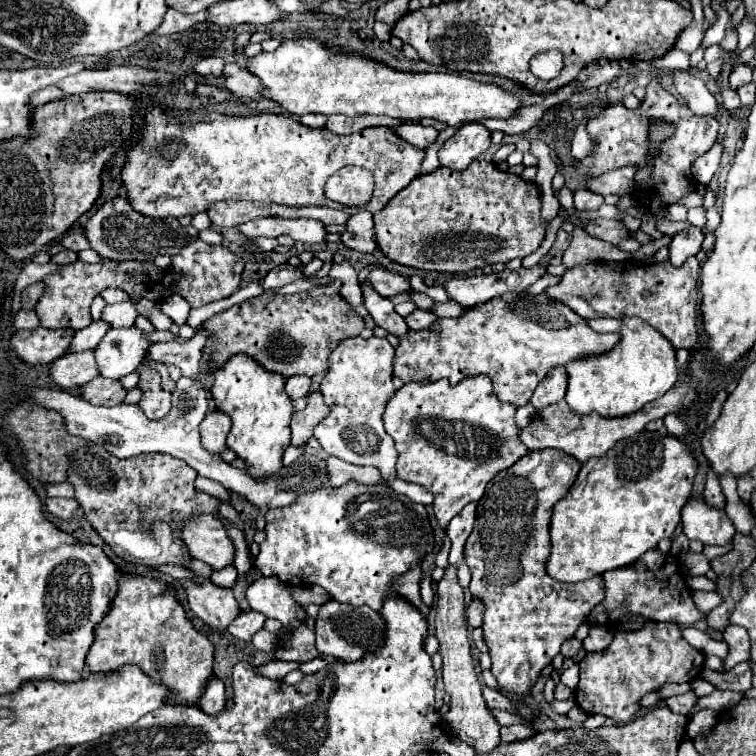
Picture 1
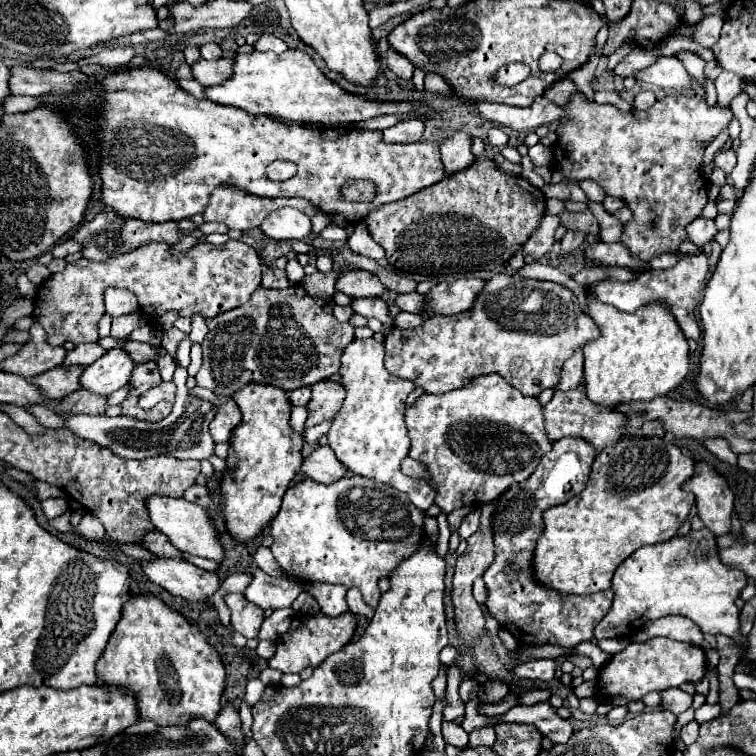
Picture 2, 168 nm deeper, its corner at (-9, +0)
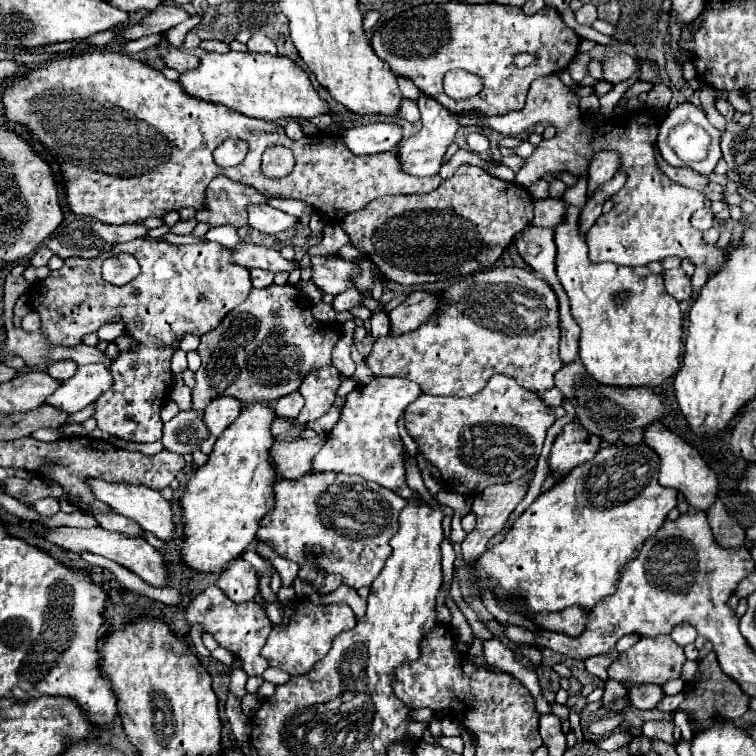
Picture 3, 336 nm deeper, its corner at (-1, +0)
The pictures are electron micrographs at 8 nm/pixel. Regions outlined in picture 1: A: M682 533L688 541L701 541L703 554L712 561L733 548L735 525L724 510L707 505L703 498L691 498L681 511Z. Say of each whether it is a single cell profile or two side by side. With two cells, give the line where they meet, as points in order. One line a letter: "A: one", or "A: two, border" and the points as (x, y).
A: two, border (731, 543), (717, 545), (704, 545)

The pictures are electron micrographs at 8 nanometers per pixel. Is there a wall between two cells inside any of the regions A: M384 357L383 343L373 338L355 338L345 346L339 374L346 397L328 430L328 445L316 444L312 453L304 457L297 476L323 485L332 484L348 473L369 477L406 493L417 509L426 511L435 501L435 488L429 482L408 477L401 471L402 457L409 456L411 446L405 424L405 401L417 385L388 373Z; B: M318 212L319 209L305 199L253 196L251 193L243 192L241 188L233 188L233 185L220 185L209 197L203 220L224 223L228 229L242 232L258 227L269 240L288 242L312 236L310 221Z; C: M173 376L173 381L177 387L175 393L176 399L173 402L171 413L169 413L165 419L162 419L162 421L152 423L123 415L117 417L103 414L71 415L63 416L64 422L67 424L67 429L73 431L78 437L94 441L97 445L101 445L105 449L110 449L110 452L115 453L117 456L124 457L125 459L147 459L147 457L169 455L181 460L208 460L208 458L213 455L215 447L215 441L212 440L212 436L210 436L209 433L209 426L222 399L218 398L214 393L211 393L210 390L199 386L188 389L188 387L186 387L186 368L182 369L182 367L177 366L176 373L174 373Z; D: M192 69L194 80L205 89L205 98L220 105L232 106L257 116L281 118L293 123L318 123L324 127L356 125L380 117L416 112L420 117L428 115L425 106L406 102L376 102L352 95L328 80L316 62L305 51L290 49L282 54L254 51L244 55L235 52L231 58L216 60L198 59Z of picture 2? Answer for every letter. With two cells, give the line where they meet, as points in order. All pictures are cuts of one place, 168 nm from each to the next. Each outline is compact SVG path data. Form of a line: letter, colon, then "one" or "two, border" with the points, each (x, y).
A: two, border (328, 444), (337, 458), (348, 472)
B: two, border (310, 218), (298, 208), (282, 206), (272, 210), (263, 219), (259, 227)
C: one
D: two, border (232, 57), (232, 69), (227, 79), (205, 88)

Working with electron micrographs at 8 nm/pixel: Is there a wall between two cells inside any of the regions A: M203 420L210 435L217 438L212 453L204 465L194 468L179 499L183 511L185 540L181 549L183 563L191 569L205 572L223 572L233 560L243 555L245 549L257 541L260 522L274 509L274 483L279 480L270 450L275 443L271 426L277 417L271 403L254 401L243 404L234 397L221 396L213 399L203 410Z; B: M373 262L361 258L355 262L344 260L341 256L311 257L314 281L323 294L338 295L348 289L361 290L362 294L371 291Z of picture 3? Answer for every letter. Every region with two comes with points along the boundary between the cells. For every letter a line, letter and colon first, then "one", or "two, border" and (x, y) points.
A: two, border (243, 404), (237, 416), (217, 438)
B: two, border (356, 261), (360, 270), (359, 274), (354, 278), (356, 287)

